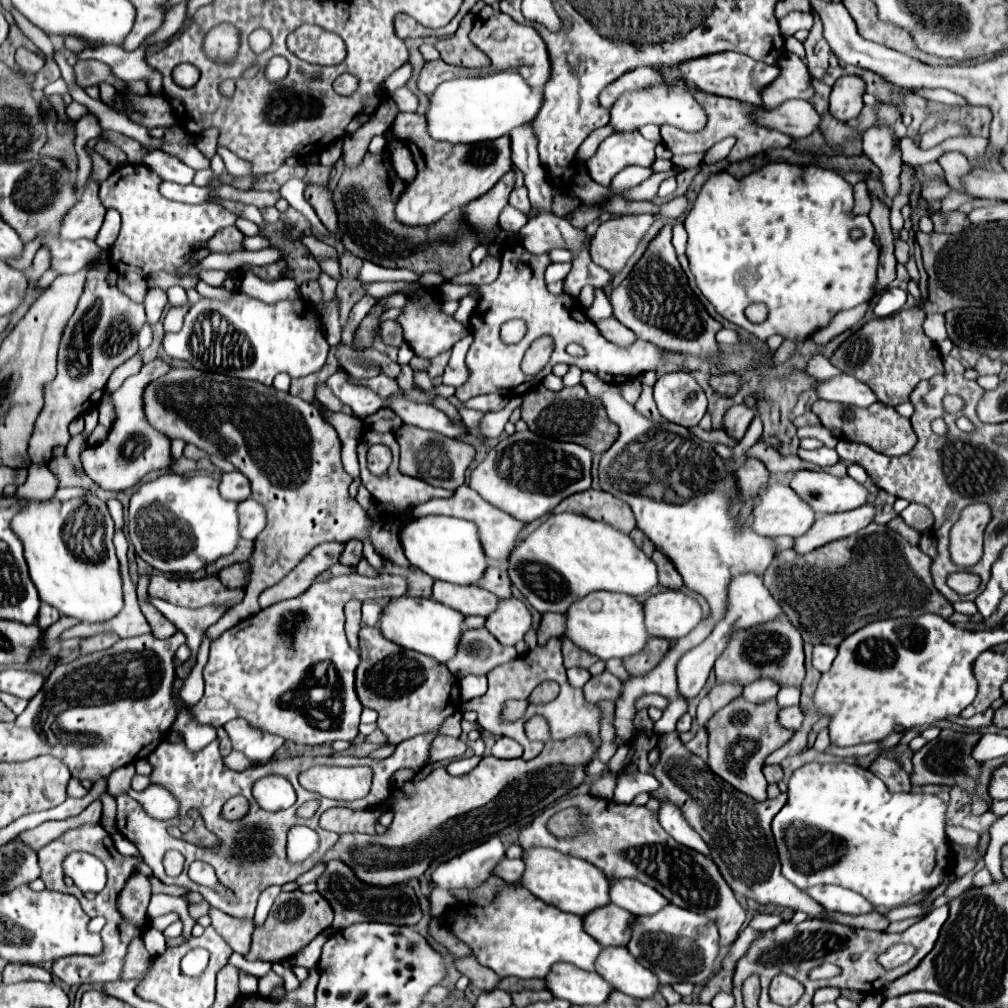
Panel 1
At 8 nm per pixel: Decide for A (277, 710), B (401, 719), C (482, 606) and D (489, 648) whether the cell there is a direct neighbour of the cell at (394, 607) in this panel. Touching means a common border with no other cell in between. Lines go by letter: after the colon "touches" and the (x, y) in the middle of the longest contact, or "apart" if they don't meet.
A: touches (395, 597)
B: touches (409, 649)
C: touches (448, 605)
D: touches (458, 647)

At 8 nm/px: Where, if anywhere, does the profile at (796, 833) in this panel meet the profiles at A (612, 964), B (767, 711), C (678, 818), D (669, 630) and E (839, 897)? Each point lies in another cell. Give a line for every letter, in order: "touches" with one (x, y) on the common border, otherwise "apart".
A: apart
B: apart
C: apart
D: apart
E: touches (844, 887)

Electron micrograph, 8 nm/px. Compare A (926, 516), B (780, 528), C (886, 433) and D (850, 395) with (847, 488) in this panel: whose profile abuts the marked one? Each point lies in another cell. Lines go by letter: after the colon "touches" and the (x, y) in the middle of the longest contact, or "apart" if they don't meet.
A: apart
B: touches (803, 499)
C: apart
D: apart

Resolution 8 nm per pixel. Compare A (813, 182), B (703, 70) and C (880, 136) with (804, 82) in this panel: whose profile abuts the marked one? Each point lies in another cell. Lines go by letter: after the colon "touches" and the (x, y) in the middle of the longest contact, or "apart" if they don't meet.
A: apart
B: touches (770, 85)
C: apart

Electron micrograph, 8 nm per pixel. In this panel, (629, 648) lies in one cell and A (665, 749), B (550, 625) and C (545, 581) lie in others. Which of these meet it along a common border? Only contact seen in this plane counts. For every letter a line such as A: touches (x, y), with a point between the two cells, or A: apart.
A: apart
B: touches (565, 624)
C: touches (598, 591)

